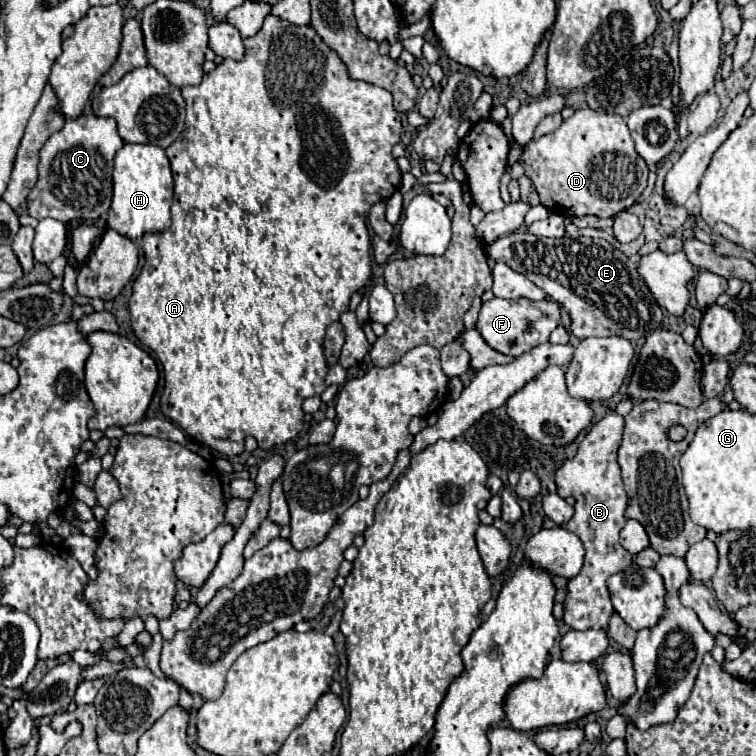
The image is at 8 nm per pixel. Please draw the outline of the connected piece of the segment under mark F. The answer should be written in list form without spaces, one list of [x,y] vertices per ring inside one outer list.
[[[490,299],[482,305],[478,321],[476,321],[476,329],[482,335],[482,339],[496,349],[502,355],[510,355],[510,357],[520,357],[522,353],[526,353],[528,349],[534,349],[536,345],[542,345],[544,341],[548,341],[550,333],[558,327],[560,323],[560,307],[550,301],[528,301],[528,299]]]

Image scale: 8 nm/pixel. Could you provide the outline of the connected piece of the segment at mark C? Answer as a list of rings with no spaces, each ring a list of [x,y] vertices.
[[[80,115],[78,119],[68,119],[60,131],[56,131],[40,151],[38,183],[28,195],[28,213],[32,217],[58,219],[90,219],[96,221],[100,215],[108,213],[112,197],[112,171],[114,155],[124,145],[116,131],[116,121],[112,117]]]

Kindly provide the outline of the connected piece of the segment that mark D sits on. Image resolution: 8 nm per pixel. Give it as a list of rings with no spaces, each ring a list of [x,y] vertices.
[[[576,109],[556,131],[528,143],[520,163],[534,183],[540,203],[564,217],[612,217],[632,207],[648,181],[648,167],[634,151],[626,119],[592,109]]]

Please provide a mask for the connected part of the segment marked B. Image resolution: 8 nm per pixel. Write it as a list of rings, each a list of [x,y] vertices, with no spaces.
[[[610,413],[598,423],[592,425],[590,433],[580,443],[580,449],[574,459],[568,459],[556,471],[558,495],[576,499],[574,517],[562,527],[576,533],[586,549],[584,567],[578,577],[570,579],[568,595],[566,595],[566,611],[564,621],[576,631],[586,629],[606,629],[614,607],[610,603],[606,579],[614,573],[624,571],[632,563],[632,555],[620,545],[620,531],[626,525],[626,503],[628,495],[624,491],[624,483],[620,477],[620,467],[616,461],[616,451],[622,441],[624,417],[618,413]]]

